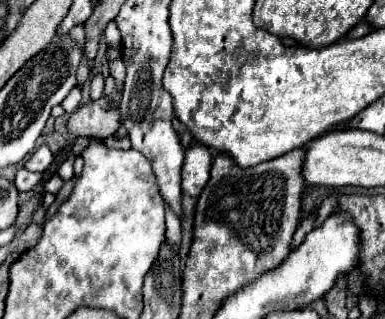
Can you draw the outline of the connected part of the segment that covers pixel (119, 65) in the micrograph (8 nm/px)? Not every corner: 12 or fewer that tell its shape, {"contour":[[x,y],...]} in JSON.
{"contour":[[109,60],[109,74],[115,78],[117,90],[123,88],[125,64]]}

